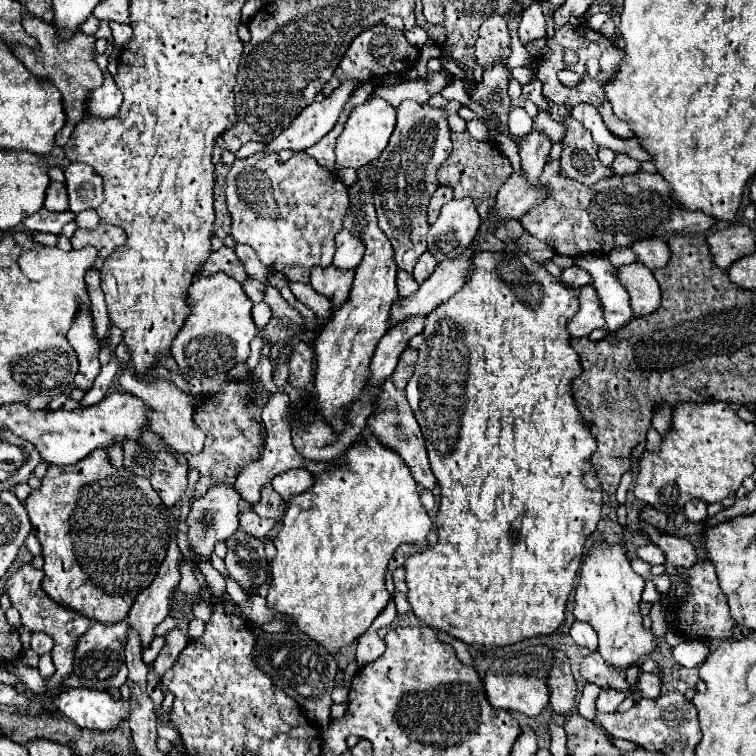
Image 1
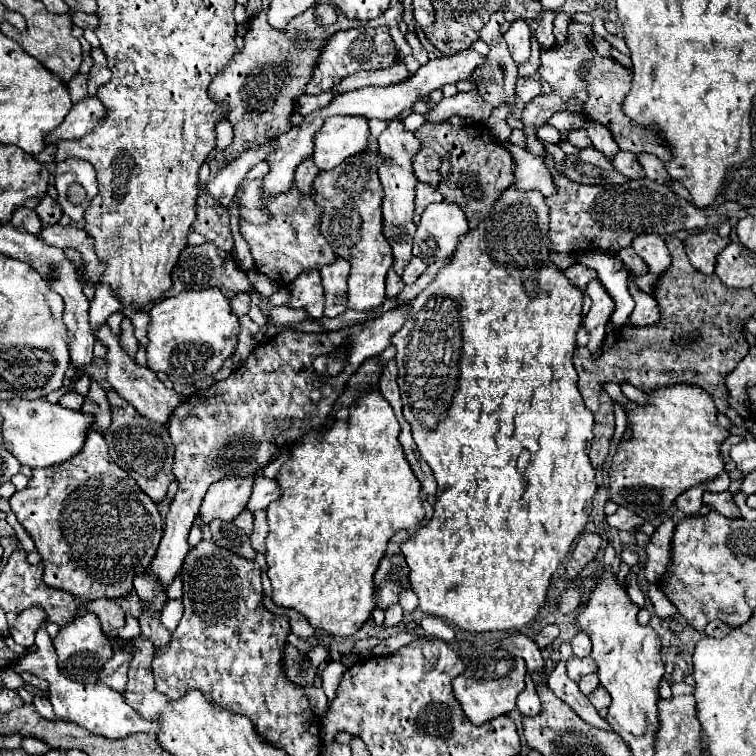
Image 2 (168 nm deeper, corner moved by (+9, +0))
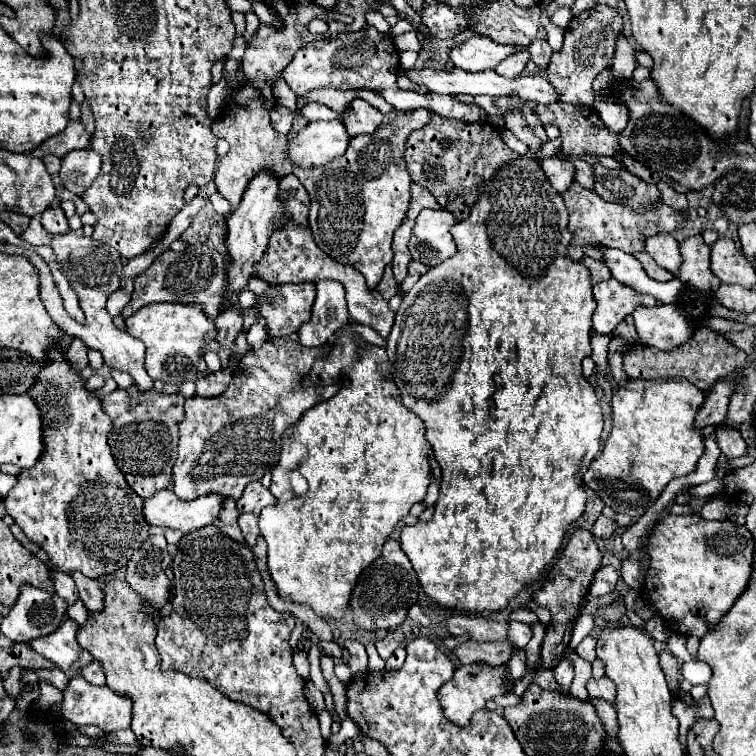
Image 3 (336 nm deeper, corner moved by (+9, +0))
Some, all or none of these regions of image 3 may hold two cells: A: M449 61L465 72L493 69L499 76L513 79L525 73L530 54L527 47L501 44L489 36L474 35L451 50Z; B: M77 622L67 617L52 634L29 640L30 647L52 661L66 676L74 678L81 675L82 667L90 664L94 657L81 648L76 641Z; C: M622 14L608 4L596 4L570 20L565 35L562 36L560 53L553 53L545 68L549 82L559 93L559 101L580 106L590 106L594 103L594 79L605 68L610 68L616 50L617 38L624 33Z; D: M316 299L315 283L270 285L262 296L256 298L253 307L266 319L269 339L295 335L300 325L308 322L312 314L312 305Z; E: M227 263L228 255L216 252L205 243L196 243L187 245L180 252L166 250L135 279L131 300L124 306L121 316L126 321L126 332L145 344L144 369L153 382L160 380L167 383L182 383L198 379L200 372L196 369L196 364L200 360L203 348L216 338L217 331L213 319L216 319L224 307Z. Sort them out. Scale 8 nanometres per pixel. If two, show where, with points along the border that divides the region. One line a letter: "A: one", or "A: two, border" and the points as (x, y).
A: two, border (519, 47), (516, 52), (504, 58), (493, 69)
B: one
C: one
D: one
E: two, border (125, 319), (142, 305), (152, 302), (193, 303), (212, 319)

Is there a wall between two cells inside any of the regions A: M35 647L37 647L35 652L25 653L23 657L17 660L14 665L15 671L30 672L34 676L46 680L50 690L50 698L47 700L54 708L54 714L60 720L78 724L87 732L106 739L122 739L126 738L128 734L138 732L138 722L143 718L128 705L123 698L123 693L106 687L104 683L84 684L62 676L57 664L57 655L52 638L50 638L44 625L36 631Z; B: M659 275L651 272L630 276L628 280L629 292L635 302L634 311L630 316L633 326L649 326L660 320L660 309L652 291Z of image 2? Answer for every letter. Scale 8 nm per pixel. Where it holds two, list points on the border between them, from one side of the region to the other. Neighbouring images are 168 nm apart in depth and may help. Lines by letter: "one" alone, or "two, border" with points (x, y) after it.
A: one
B: two, border (635, 276), (635, 283), (644, 291), (651, 293)

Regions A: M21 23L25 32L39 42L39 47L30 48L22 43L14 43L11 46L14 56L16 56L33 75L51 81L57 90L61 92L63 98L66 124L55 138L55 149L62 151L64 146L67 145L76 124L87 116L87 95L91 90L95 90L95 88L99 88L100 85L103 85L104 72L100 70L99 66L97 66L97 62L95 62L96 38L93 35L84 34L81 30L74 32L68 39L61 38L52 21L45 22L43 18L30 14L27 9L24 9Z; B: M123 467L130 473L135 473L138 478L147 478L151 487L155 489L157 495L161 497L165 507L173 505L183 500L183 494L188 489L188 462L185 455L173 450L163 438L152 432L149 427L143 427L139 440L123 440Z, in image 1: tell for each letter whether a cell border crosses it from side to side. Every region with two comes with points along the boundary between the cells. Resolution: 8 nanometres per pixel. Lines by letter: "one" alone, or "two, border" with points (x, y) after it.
A: one
B: one

